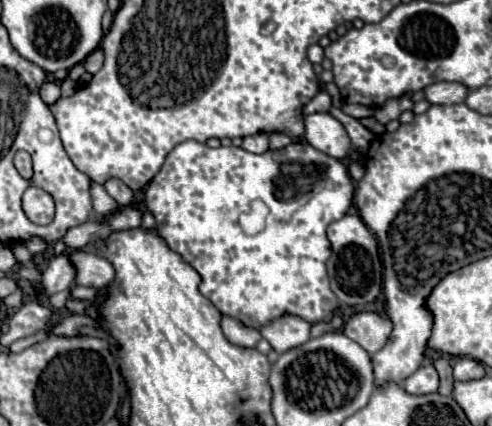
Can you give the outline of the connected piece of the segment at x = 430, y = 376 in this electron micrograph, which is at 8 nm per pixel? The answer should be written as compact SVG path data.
M423 365L419 367L411 377L407 377L403 389L411 395L427 395L435 393L439 387L439 377L433 365Z

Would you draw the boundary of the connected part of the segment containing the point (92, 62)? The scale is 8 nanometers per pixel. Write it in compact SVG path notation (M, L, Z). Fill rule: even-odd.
M97 47L93 53L89 53L89 57L85 59L85 69L87 69L87 73L97 73L99 69L101 69L101 65L103 65L103 49L101 47Z

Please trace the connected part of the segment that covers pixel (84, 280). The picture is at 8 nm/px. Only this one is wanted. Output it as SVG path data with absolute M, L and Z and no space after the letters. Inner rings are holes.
M71 251L69 261L75 267L75 285L103 289L113 281L113 265L93 251Z

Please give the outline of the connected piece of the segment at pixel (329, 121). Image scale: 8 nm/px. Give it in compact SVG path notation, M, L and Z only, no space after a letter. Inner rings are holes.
M313 113L305 117L305 139L323 153L343 159L351 149L345 127L331 113Z

